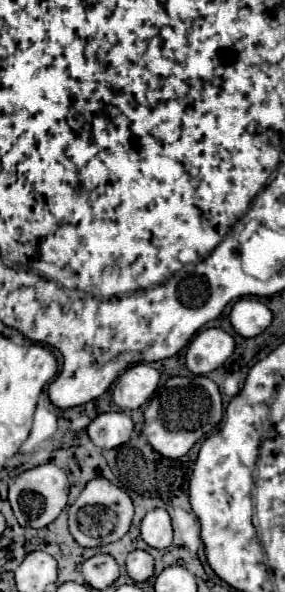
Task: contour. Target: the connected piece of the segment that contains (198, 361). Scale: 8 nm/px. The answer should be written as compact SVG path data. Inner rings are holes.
M223 329L201 331L187 349L187 369L195 375L207 375L223 365L235 349L235 341Z

